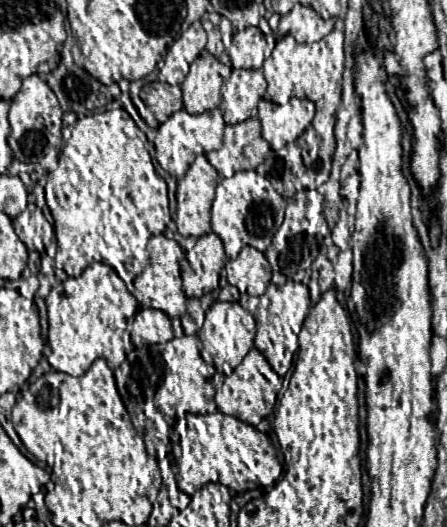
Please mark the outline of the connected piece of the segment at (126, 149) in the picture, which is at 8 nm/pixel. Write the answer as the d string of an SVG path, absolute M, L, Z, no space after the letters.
M123 109L94 112L81 117L65 149L59 155L59 167L49 173L44 187L46 203L51 209L53 227L57 235L57 261L63 265L69 277L79 277L83 269L101 255L101 261L117 271L117 275L131 285L133 279L149 265L147 241L151 239L147 223L141 219L131 195L165 195L165 181L155 173L152 156L148 150L148 139L133 119Z

